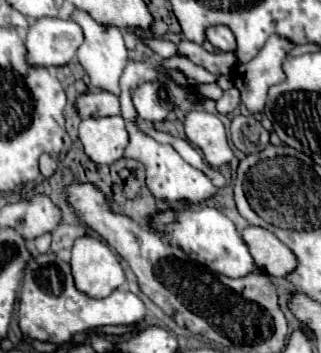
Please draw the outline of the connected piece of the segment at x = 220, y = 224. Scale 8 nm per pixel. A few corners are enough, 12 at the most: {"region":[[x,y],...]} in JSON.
{"region":[[216,208],[156,212],[150,226],[230,278],[258,270]]}

